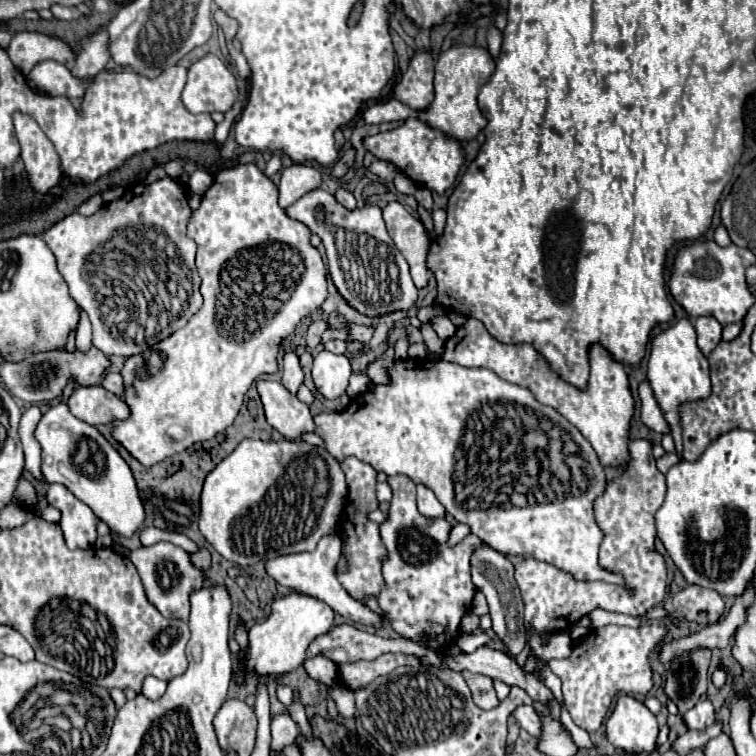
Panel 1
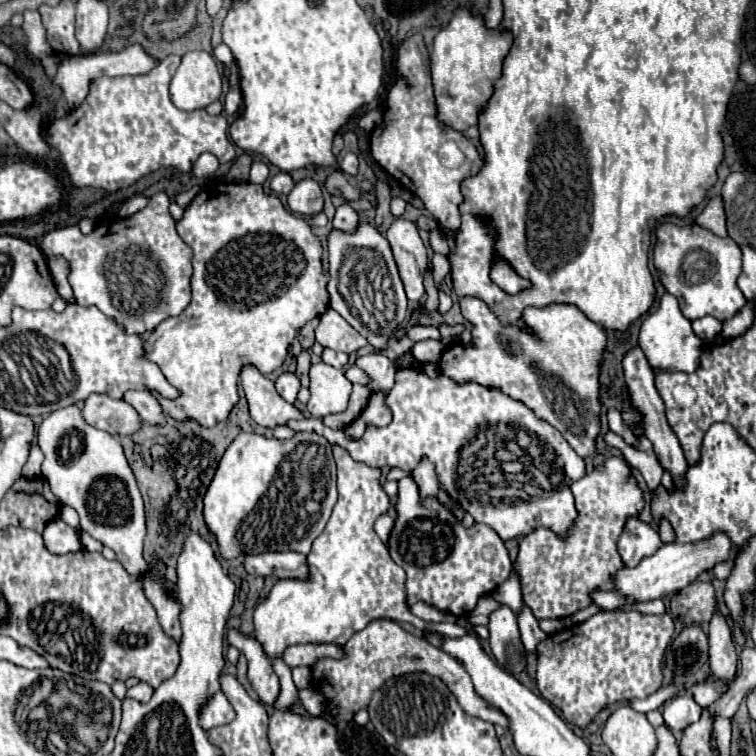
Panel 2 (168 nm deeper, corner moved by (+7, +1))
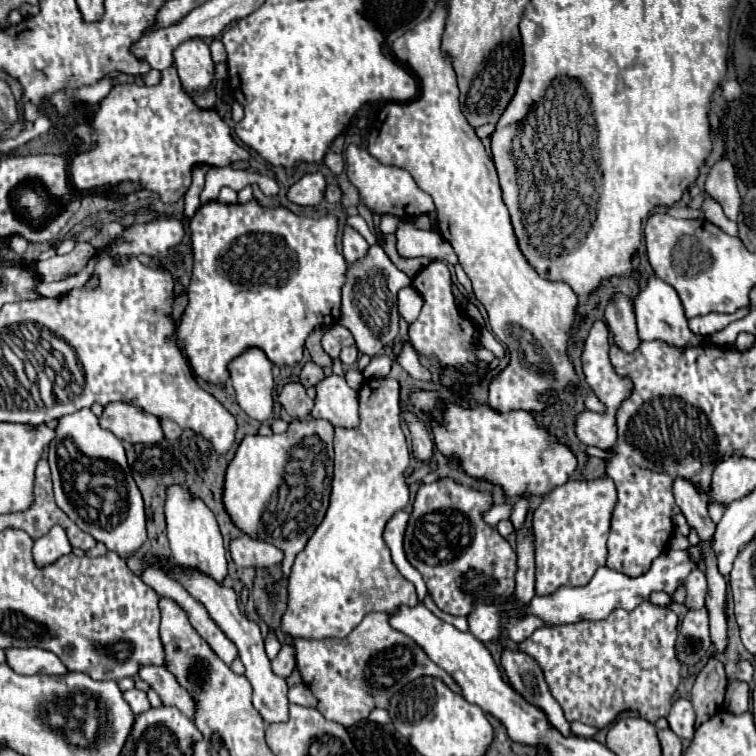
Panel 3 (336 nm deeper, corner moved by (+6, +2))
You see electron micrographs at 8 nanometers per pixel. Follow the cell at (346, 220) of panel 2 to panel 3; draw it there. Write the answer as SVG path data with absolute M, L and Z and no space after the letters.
M349 225L343 227L343 241L341 241L341 245L343 245L343 257L347 261L355 261L355 259L363 257L367 253L367 249L369 249L369 243L365 241L365 237L357 229L353 229Z

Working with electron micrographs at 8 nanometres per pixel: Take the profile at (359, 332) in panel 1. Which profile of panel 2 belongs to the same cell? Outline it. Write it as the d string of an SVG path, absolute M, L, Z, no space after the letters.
M328 308L320 316L320 324L316 328L316 342L324 348L342 350L346 354L358 352L366 346L366 338L362 338L342 316L338 316L332 308Z

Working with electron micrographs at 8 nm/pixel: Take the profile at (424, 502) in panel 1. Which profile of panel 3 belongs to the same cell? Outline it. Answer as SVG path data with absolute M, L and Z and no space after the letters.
M407 413L405 419L409 423L415 459L417 461L423 461L423 463L435 463L435 457L433 457L433 441L431 441L431 433L429 433L427 425L421 419L417 419L413 413Z

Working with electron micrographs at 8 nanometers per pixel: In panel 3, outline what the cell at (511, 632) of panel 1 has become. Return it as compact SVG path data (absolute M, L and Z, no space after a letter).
M503 647L501 665L503 665L513 689L517 689L529 703L541 707L547 713L553 727L557 727L563 735L569 735L571 727L563 715L563 709L559 707L559 703L551 697L551 693L545 685L545 679L541 677L541 667L537 665L537 661L519 649Z

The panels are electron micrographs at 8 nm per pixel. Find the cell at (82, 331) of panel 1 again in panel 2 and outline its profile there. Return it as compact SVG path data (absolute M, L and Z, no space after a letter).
M50 256L48 258L48 268L50 268L50 276L56 284L56 290L58 294L62 294L68 302L74 302L74 296L72 296L72 288L68 284L68 274L70 274L70 266L64 258L60 256Z

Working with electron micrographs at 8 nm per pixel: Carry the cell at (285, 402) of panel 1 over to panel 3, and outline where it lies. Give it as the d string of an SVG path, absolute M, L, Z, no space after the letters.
M249 349L229 363L231 383L241 409L259 423L273 419L273 373L271 361L261 349Z

